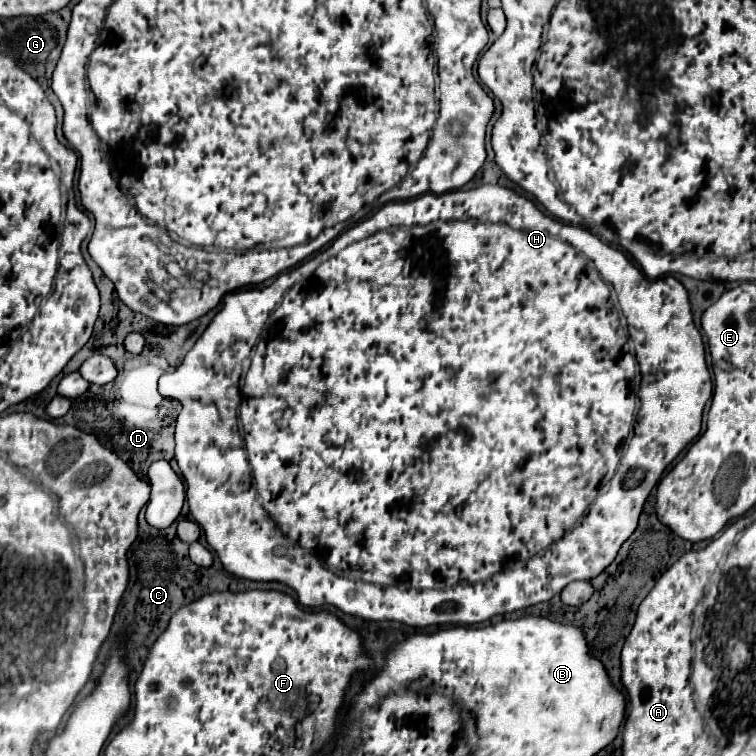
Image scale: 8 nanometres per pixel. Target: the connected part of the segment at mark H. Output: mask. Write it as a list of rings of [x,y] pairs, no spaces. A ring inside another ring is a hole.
[[[483,184],[483,186],[471,188],[471,190],[445,192],[439,196],[423,194],[421,198],[413,198],[407,202],[391,202],[391,204],[383,206],[375,216],[371,216],[343,232],[329,249],[331,248],[334,254],[327,260],[323,260],[323,252],[319,252],[315,258],[295,266],[293,270],[279,274],[273,282],[269,282],[265,286],[227,294],[223,298],[221,310],[215,314],[215,318],[211,320],[207,330],[201,334],[201,338],[195,342],[195,346],[187,352],[181,366],[175,372],[167,372],[159,378],[159,392],[171,394],[183,406],[183,410],[177,418],[177,428],[175,428],[175,440],[177,440],[175,456],[177,456],[179,470],[187,482],[187,502],[189,502],[191,514],[193,514],[195,522],[203,528],[209,546],[217,552],[225,570],[239,578],[245,578],[245,580],[281,582],[297,592],[299,604],[303,604],[305,608],[321,608],[321,606],[329,604],[329,606],[339,608],[345,614],[359,616],[365,620],[397,620],[397,622],[405,622],[409,626],[419,626],[419,628],[431,626],[431,624],[479,624],[479,622],[489,620],[491,616],[515,612],[515,610],[551,600],[569,582],[591,580],[597,574],[601,574],[615,560],[621,544],[635,532],[643,504],[645,504],[647,496],[651,494],[651,490],[661,480],[661,474],[665,472],[665,468],[685,450],[685,446],[689,446],[699,436],[703,406],[711,398],[711,376],[709,376],[709,370],[705,364],[705,346],[703,346],[699,330],[693,324],[691,306],[689,306],[687,290],[683,288],[683,284],[679,280],[675,280],[673,276],[661,276],[659,280],[649,280],[623,252],[601,242],[595,234],[583,230],[581,226],[561,224],[561,222],[549,218],[547,214],[543,214],[539,208],[535,208],[535,204],[531,200],[527,200],[525,196],[519,196],[515,190],[505,188],[505,186],[493,186],[493,184]],[[629,338],[635,342],[635,356],[629,352],[629,344],[627,344]],[[249,358],[251,358],[251,366],[245,376],[245,384],[241,388],[239,380],[243,374],[243,364]],[[239,420],[243,422],[243,438],[237,428]]]

